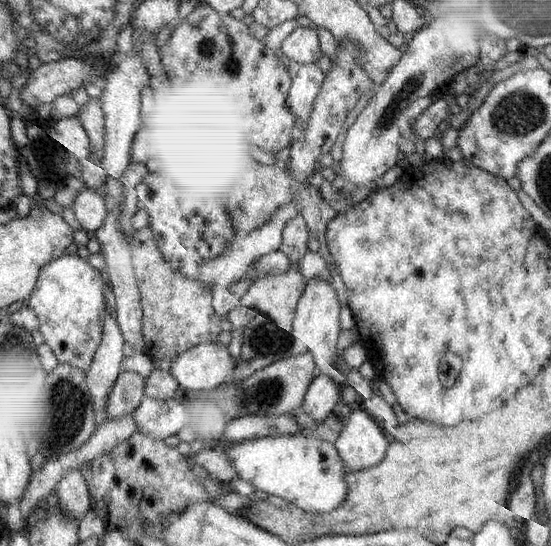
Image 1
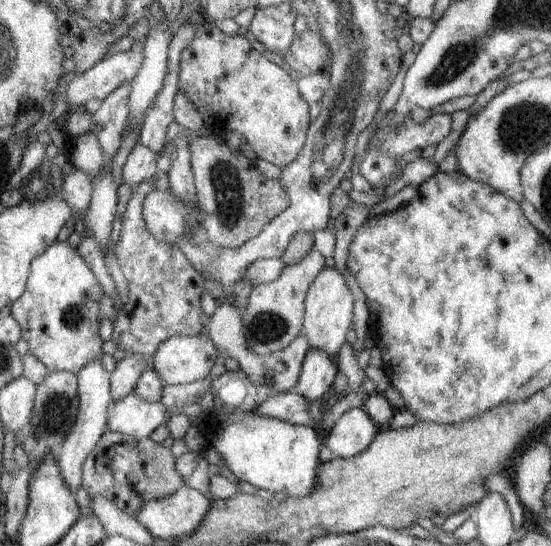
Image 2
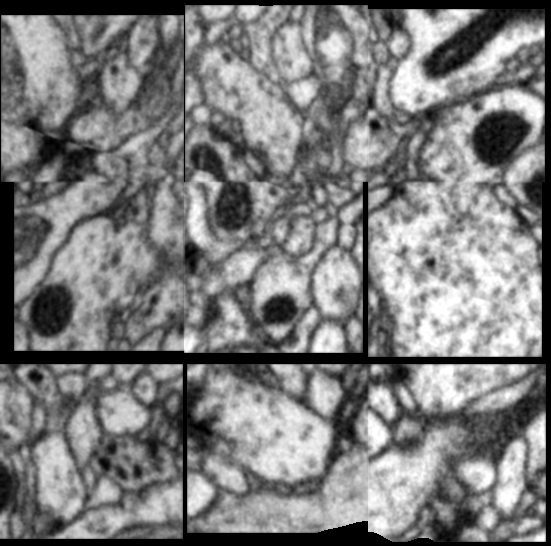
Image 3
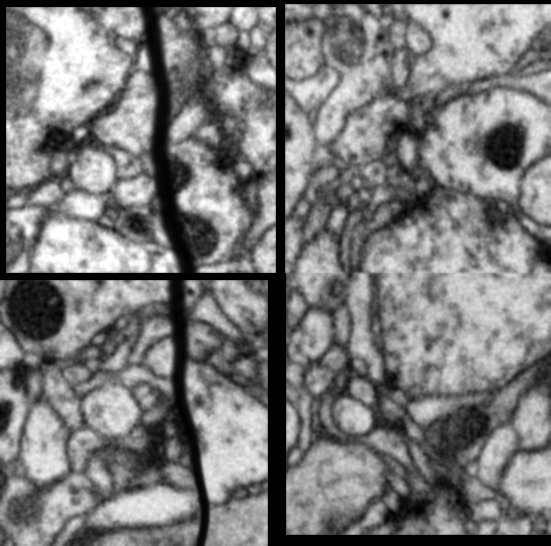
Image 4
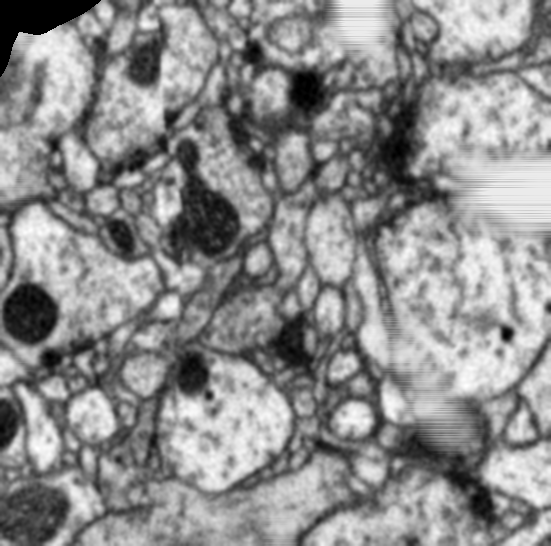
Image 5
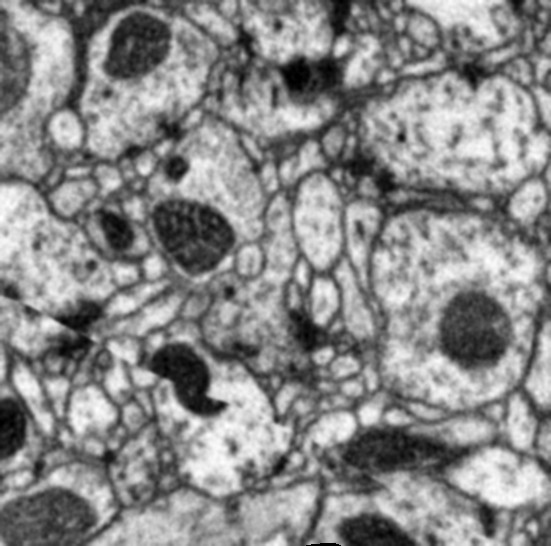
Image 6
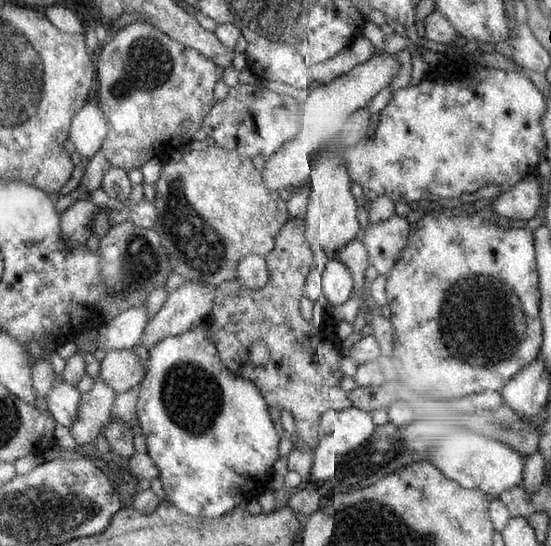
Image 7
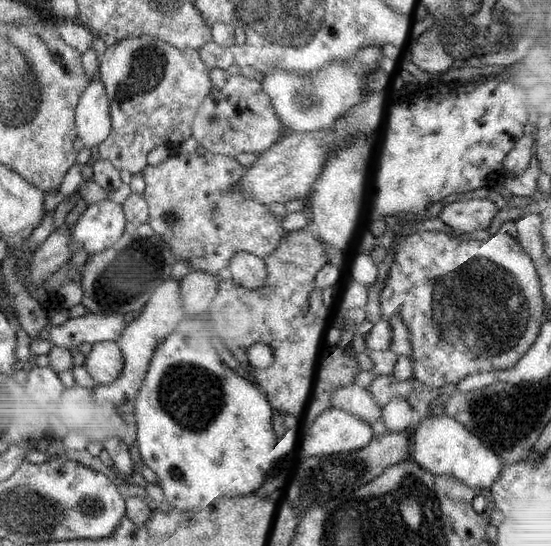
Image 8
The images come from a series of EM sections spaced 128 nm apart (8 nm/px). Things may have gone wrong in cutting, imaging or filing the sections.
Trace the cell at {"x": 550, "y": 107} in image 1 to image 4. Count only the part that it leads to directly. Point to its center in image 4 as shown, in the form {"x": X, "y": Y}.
{"x": 481, "y": 145}

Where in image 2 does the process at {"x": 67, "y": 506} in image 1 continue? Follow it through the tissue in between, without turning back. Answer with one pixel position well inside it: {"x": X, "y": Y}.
{"x": 94, "y": 382}

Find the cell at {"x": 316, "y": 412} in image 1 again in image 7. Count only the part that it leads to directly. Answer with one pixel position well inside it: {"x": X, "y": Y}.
{"x": 337, "y": 281}

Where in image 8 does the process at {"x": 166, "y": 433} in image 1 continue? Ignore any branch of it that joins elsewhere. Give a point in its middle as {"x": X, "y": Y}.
{"x": 45, "y": 386}

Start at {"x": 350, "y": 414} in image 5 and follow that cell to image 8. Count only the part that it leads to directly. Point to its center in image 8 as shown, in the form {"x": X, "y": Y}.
{"x": 337, "y": 433}

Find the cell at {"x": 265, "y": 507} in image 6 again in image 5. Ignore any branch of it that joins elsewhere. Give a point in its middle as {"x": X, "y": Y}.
{"x": 260, "y": 527}

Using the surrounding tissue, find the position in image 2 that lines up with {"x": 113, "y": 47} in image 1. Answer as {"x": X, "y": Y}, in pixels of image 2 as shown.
{"x": 132, "y": 55}

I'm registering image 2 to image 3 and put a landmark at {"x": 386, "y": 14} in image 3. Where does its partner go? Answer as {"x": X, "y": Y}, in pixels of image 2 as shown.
{"x": 409, "y": 1}

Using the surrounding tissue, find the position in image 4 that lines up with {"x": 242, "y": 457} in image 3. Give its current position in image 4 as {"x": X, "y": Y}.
{"x": 218, "y": 466}

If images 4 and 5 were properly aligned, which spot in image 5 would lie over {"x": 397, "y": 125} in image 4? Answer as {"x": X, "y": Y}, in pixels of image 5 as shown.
{"x": 399, "y": 111}

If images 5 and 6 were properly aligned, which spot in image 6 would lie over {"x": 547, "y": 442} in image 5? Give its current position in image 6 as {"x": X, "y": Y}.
{"x": 543, "y": 455}

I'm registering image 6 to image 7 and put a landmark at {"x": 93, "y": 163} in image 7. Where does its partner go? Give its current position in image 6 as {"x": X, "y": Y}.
{"x": 77, "y": 148}

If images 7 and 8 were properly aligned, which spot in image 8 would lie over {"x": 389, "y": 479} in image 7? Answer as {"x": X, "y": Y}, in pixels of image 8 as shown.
{"x": 392, "y": 475}

